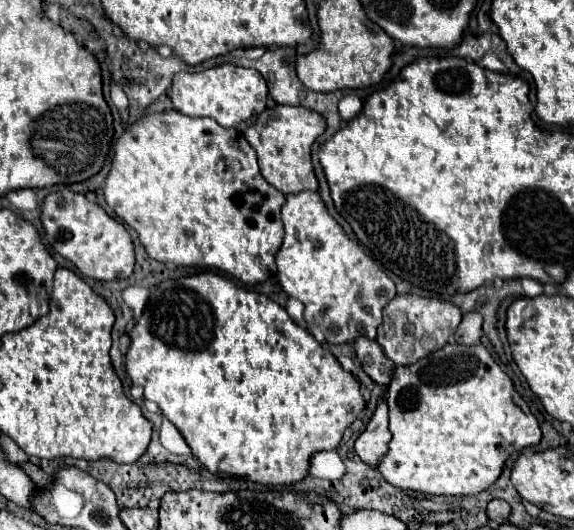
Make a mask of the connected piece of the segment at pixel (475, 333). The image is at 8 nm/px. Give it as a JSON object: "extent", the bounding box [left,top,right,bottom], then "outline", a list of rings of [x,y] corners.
{"extent":[454,312,482,346],"outline":[[[468,312],[468,314],[464,314],[464,316],[462,316],[462,322],[460,322],[460,326],[456,328],[454,334],[456,334],[454,340],[456,340],[458,344],[470,346],[470,344],[480,342],[480,336],[482,336],[482,316],[480,316],[478,312]]]}

